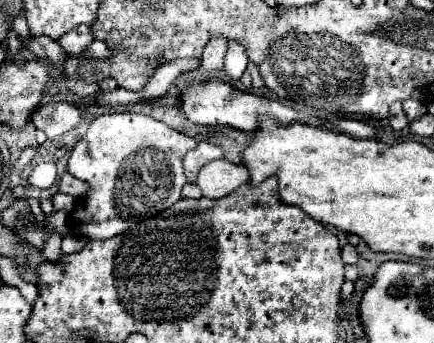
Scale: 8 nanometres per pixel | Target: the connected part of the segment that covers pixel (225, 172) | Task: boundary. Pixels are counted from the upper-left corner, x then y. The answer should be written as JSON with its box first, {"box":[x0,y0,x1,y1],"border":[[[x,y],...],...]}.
{"box":[197,159,251,199],"border":[[[217,159],[201,169],[197,177],[197,185],[201,187],[205,197],[219,199],[235,191],[239,185],[247,183],[249,177],[251,175],[247,173],[245,165],[235,165],[227,159]]]}

